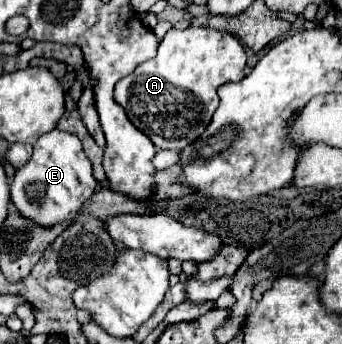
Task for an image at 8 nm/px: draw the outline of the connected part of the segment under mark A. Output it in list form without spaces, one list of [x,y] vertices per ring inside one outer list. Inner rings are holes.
[[[187,26],[183,30],[171,28],[165,38],[159,42],[157,56],[153,60],[143,62],[141,66],[135,68],[133,74],[125,76],[117,86],[115,86],[115,100],[125,108],[127,118],[133,122],[135,128],[139,128],[145,136],[151,138],[151,142],[161,148],[161,150],[183,150],[189,146],[195,138],[201,136],[201,132],[207,128],[211,122],[213,112],[219,106],[219,96],[217,88],[227,82],[241,80],[245,76],[245,50],[241,42],[229,34],[221,32],[209,26]]]

